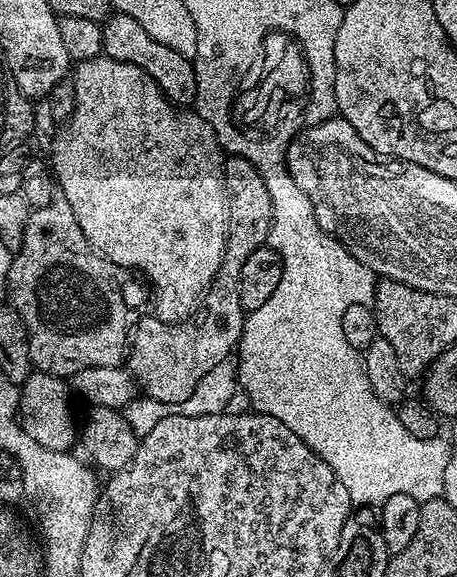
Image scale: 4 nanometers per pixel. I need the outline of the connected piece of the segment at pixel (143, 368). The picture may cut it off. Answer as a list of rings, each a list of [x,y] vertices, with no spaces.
[[[227,156],[222,167],[222,179],[226,186],[226,250],[220,271],[216,271],[206,289],[200,308],[184,321],[159,321],[157,317],[147,315],[139,323],[138,330],[135,333],[133,330],[128,345],[130,376],[145,396],[160,399],[160,403],[174,406],[188,399],[200,379],[215,372],[219,368],[217,365],[237,350],[242,326],[247,319],[240,303],[240,267],[244,267],[244,259],[248,259],[252,251],[267,244],[272,221],[272,199],[268,199],[268,187],[264,187],[260,171],[256,171],[248,159]]]

